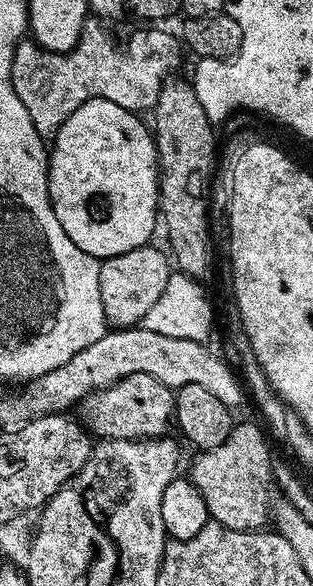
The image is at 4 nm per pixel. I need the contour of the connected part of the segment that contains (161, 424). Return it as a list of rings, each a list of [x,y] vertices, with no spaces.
[[[131,374],[119,379],[113,385],[90,394],[79,402],[79,420],[90,434],[97,439],[111,437],[144,441],[164,437],[174,424],[172,388],[165,386],[154,375]]]

